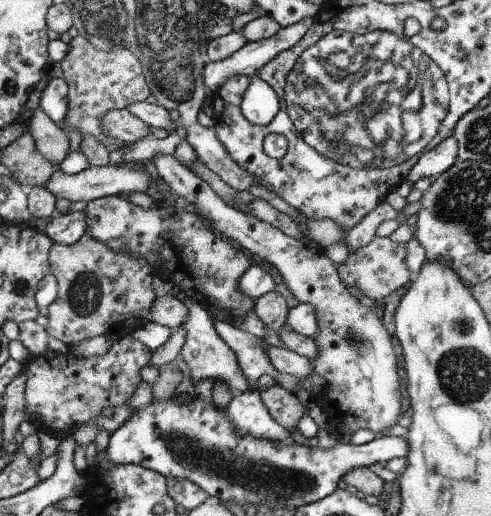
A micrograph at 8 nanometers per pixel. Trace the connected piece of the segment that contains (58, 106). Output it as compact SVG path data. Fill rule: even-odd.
M59 77L51 78L40 96L39 107L58 125L65 120L67 110L69 110L67 96L68 84L64 78Z

